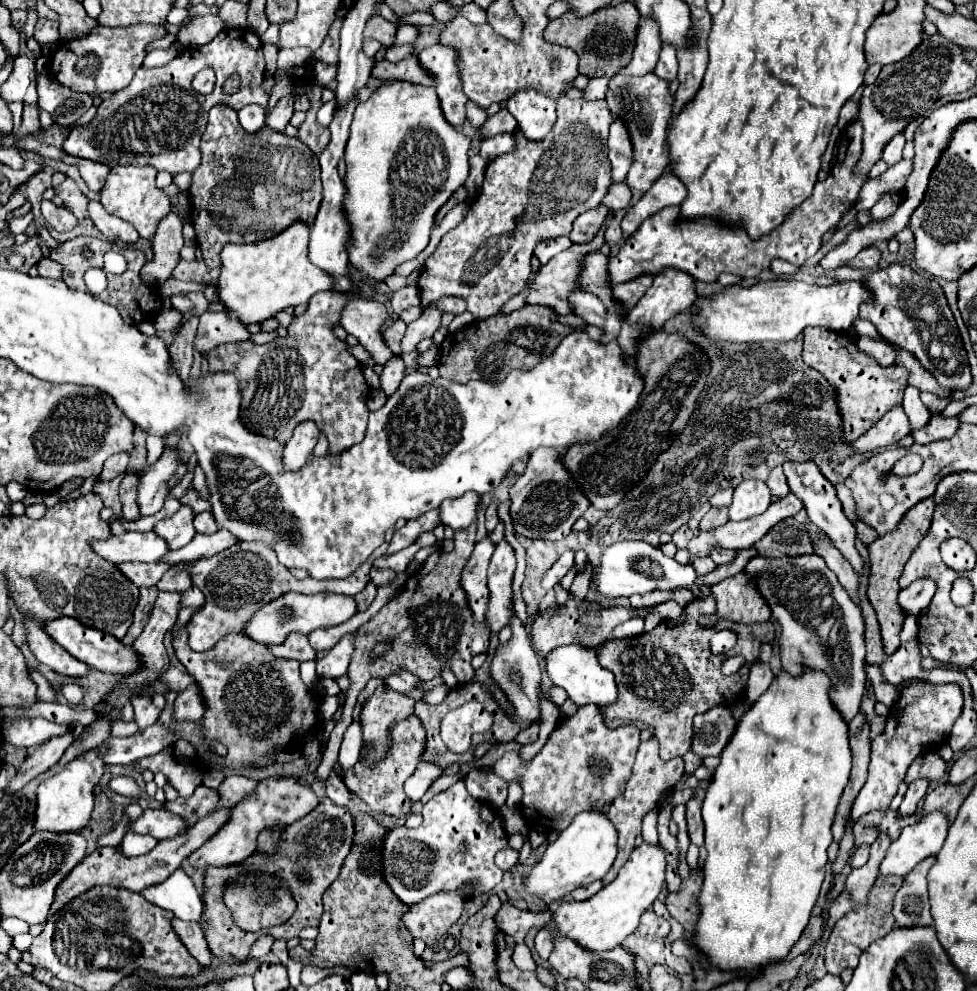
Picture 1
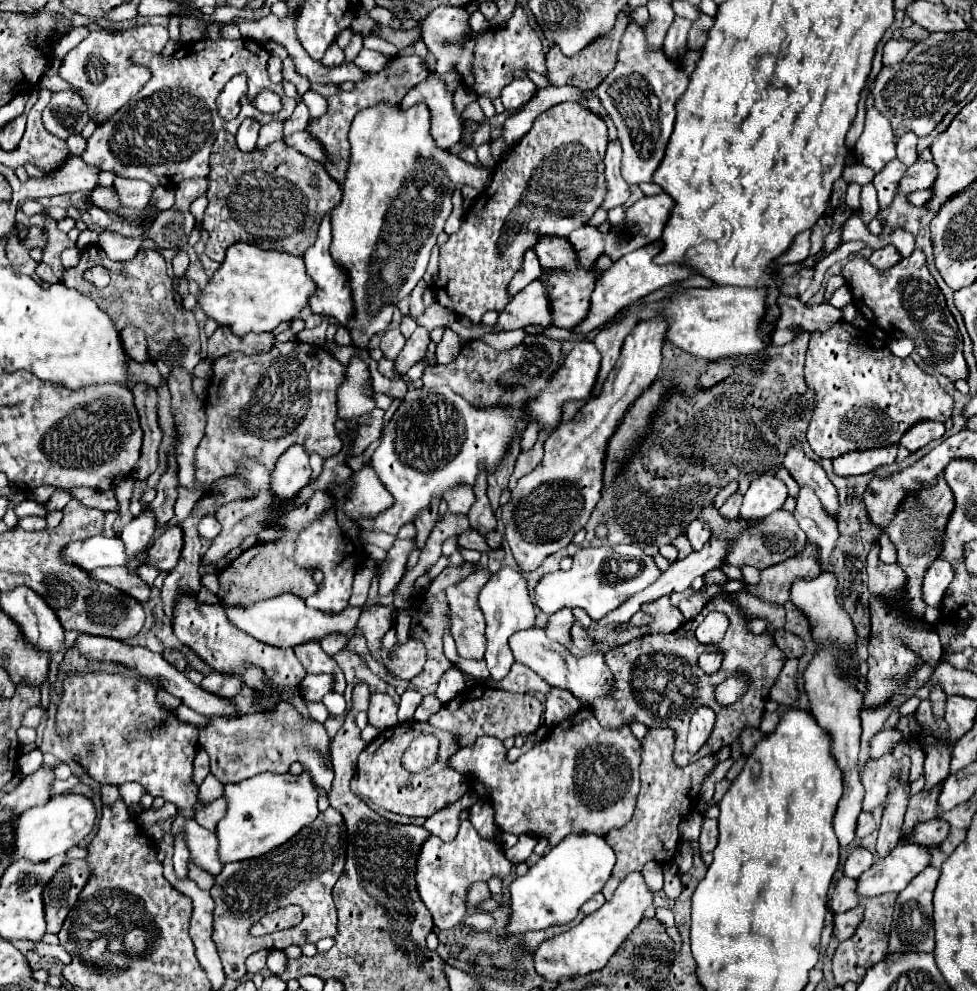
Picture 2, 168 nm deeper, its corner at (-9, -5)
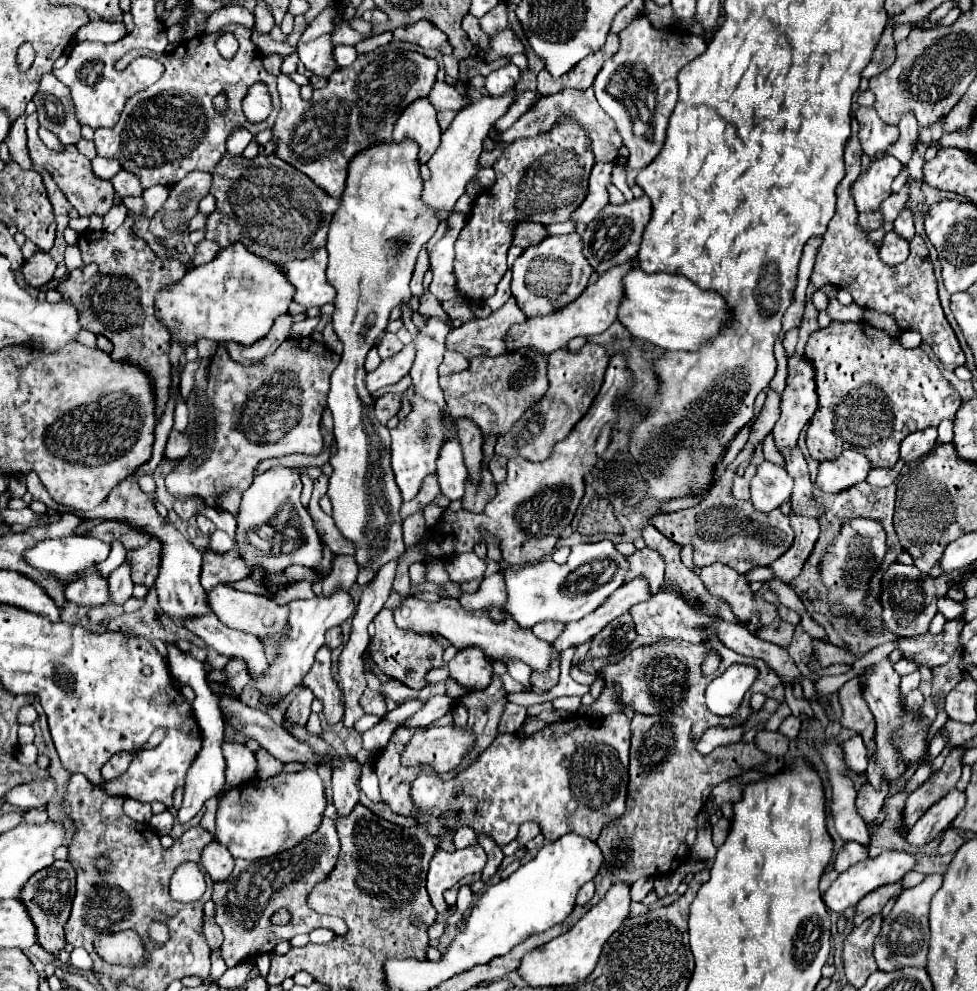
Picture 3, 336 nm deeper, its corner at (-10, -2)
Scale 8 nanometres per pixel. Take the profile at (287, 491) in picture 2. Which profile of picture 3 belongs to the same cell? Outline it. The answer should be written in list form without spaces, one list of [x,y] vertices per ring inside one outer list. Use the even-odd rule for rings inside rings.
[[[272,467],[266,473],[258,475],[254,483],[244,491],[240,511],[238,511],[238,543],[242,547],[242,557],[246,559],[248,569],[260,567],[268,575],[282,573],[290,565],[304,565],[310,569],[318,569],[322,559],[320,537],[314,531],[312,517],[300,503],[302,481],[300,475],[292,467]],[[262,527],[262,541],[270,543],[270,549],[256,547],[248,535]]]

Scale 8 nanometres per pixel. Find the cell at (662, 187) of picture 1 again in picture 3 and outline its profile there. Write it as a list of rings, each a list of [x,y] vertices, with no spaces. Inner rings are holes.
[[[650,197],[632,199],[624,205],[608,205],[604,207],[596,221],[588,223],[586,233],[582,233],[584,239],[584,255],[590,261],[590,265],[604,273],[614,265],[622,265],[638,255],[640,243],[642,243],[642,229],[646,229],[646,221],[650,221]]]

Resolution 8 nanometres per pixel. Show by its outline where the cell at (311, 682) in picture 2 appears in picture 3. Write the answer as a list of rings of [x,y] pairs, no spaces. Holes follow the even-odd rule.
[[[304,685],[298,687],[298,691],[292,695],[292,701],[286,709],[286,717],[304,725],[308,721],[308,715],[310,715],[310,705],[314,701],[314,693],[310,693],[310,689],[304,689]]]

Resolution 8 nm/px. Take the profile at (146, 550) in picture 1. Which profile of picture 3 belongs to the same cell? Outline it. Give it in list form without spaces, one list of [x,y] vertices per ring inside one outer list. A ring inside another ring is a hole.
[[[84,535],[46,539],[24,553],[26,561],[32,567],[54,573],[56,577],[62,579],[74,579],[76,575],[94,569],[108,555],[110,555],[110,545],[106,545],[96,537],[84,537]]]

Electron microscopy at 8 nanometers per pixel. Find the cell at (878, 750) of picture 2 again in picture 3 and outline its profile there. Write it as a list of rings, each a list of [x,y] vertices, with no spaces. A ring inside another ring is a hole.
[[[854,733],[850,739],[844,741],[844,751],[846,751],[846,763],[854,773],[862,773],[868,767],[868,749],[862,741],[862,737],[858,737],[858,733]]]

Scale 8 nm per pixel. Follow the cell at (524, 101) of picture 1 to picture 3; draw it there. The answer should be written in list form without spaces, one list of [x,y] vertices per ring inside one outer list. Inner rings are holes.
[[[510,63],[486,77],[486,91],[492,97],[502,97],[502,93],[508,93],[518,83],[520,83],[520,69]]]

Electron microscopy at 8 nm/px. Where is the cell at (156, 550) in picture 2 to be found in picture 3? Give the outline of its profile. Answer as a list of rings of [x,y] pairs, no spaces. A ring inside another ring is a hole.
[[[150,539],[150,543],[142,549],[128,553],[130,561],[134,561],[132,581],[142,583],[146,587],[154,587],[154,581],[158,579],[160,559],[162,559],[162,543],[158,539]]]

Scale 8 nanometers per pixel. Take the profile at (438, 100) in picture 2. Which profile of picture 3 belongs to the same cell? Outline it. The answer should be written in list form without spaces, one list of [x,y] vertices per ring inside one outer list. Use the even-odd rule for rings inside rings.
[[[422,99],[414,101],[414,105],[408,105],[394,125],[394,141],[402,141],[404,137],[414,139],[420,145],[422,163],[426,163],[426,159],[430,159],[440,145],[442,129],[436,115],[438,111],[434,105],[430,105],[428,99]]]

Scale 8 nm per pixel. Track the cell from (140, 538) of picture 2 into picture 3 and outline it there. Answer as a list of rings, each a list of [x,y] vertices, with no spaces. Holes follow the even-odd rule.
[[[130,561],[122,563],[118,569],[110,573],[110,593],[112,593],[112,603],[126,603],[132,597],[132,587],[134,583],[130,581]]]

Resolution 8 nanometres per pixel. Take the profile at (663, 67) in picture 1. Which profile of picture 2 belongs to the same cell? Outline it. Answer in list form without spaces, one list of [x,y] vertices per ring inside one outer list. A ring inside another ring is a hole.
[[[675,16],[673,24],[667,30],[667,36],[665,36],[665,42],[663,42],[663,50],[675,62],[681,62],[683,54],[687,52],[687,32],[689,32],[691,24],[693,24],[691,20]]]

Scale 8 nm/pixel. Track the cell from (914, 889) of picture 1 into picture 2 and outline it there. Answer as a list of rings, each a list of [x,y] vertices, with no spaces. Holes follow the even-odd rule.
[[[927,866],[921,874],[915,876],[915,880],[897,896],[891,932],[889,932],[889,946],[887,956],[893,954],[907,954],[907,952],[933,952],[935,948],[935,936],[933,936],[933,890],[939,878],[939,870],[933,866]]]

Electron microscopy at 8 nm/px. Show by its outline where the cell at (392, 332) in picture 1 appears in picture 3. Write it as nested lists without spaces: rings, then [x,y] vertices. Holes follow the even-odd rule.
[[[386,333],[378,343],[378,353],[382,359],[388,359],[394,353],[398,353],[402,347],[404,347],[404,343],[396,337],[396,333]]]

